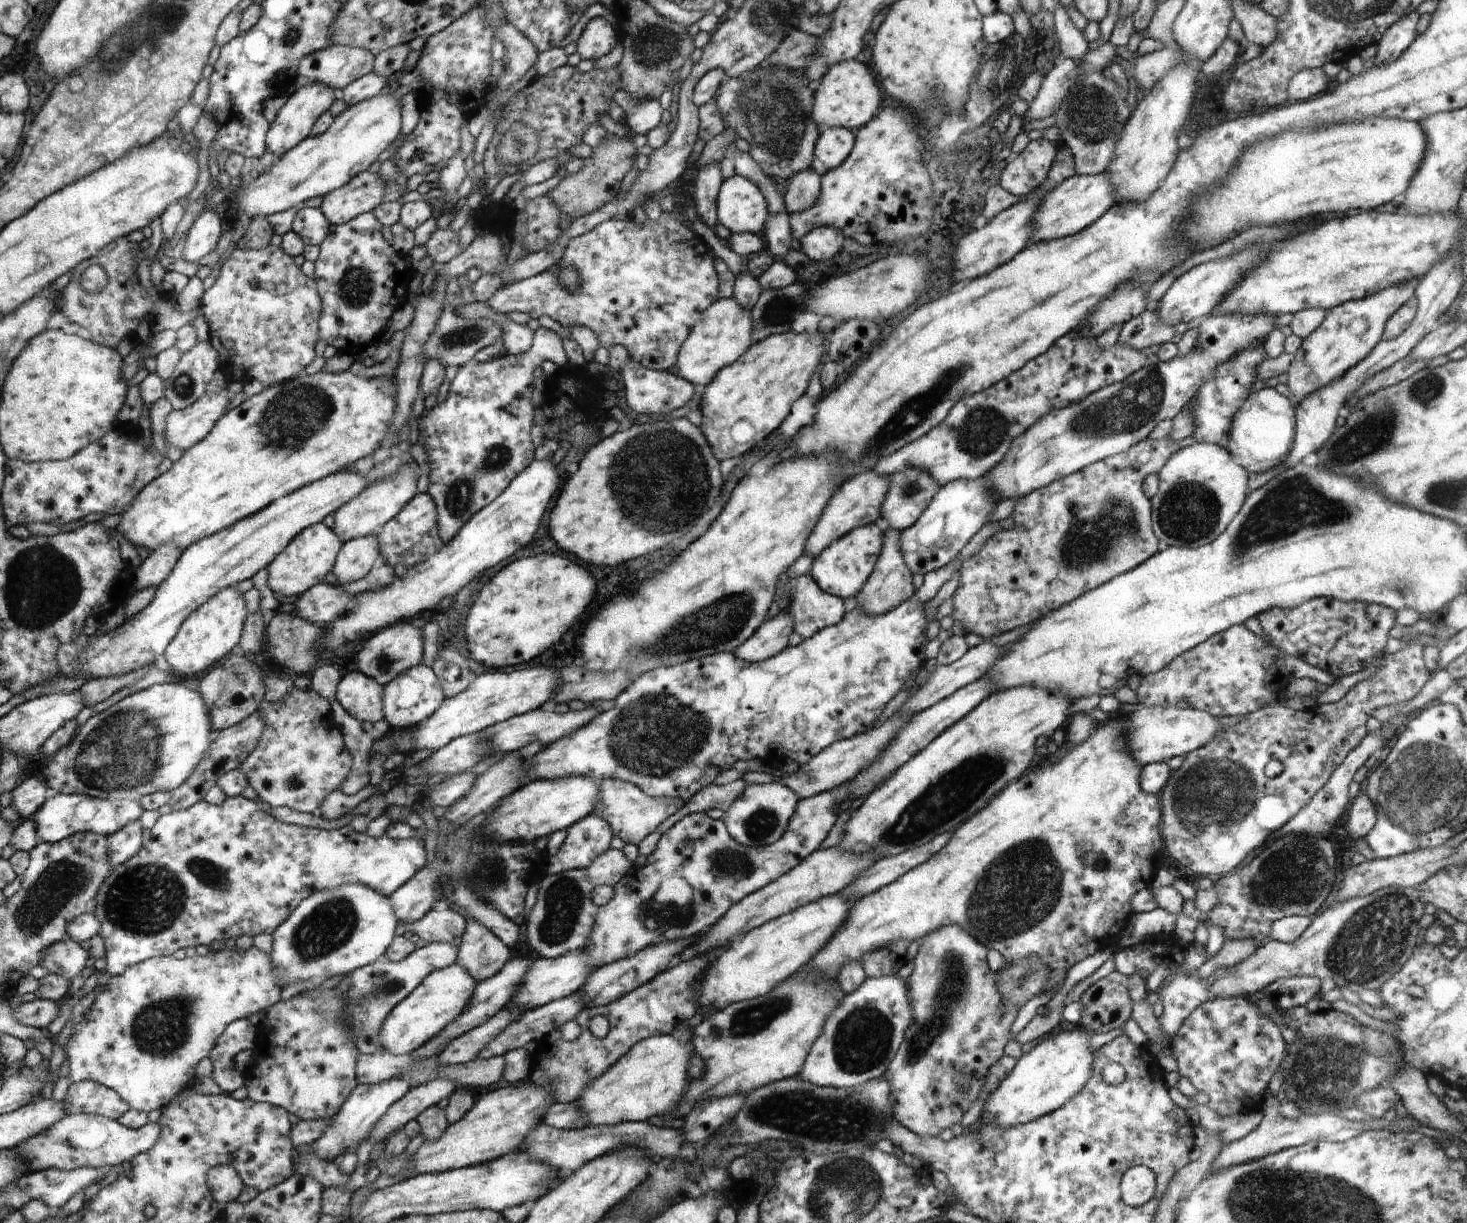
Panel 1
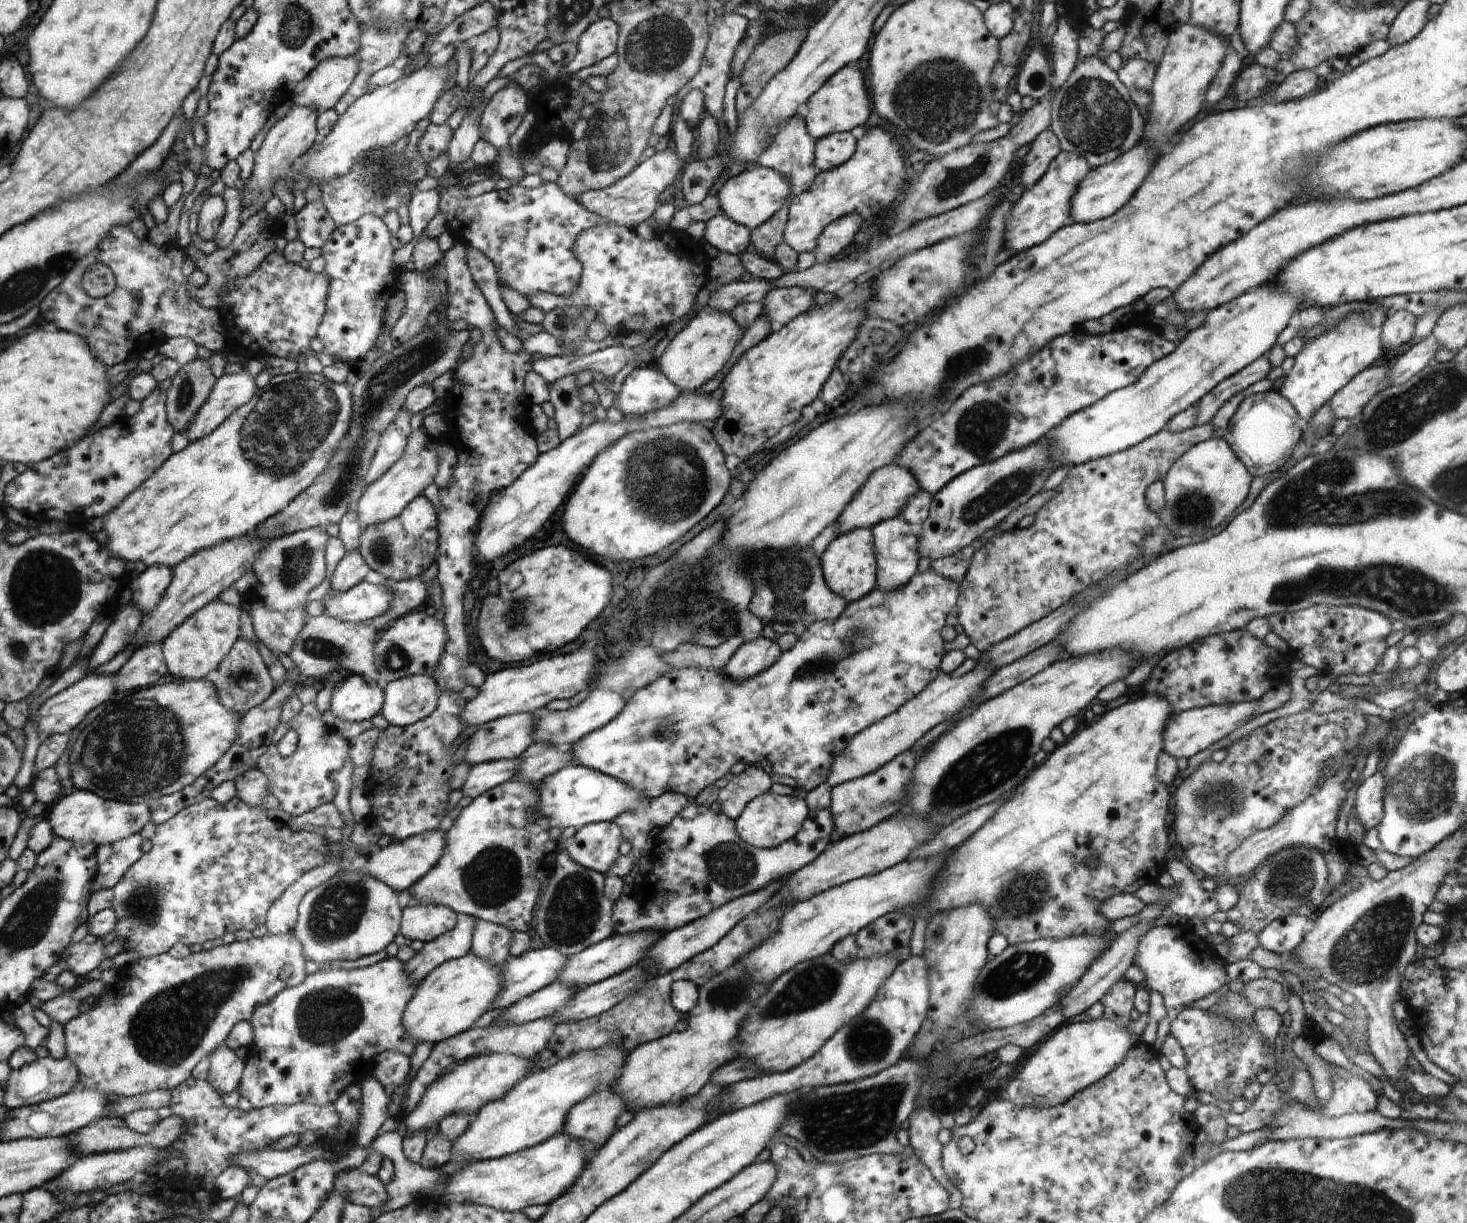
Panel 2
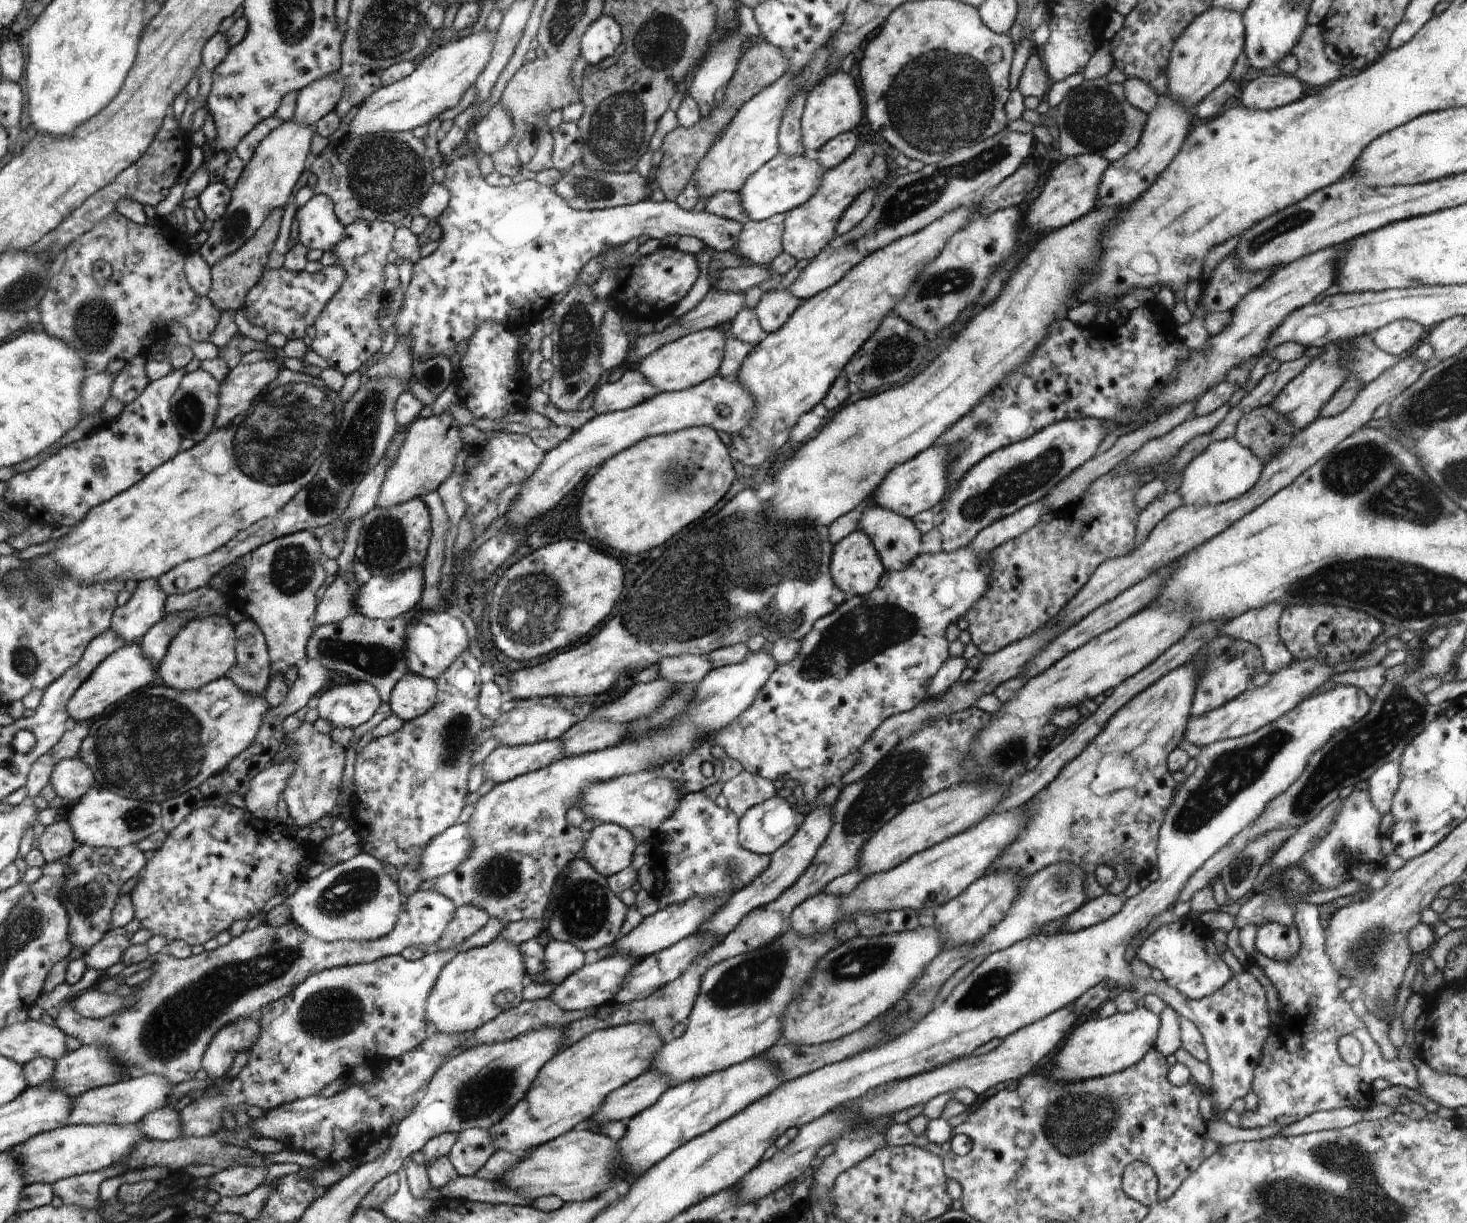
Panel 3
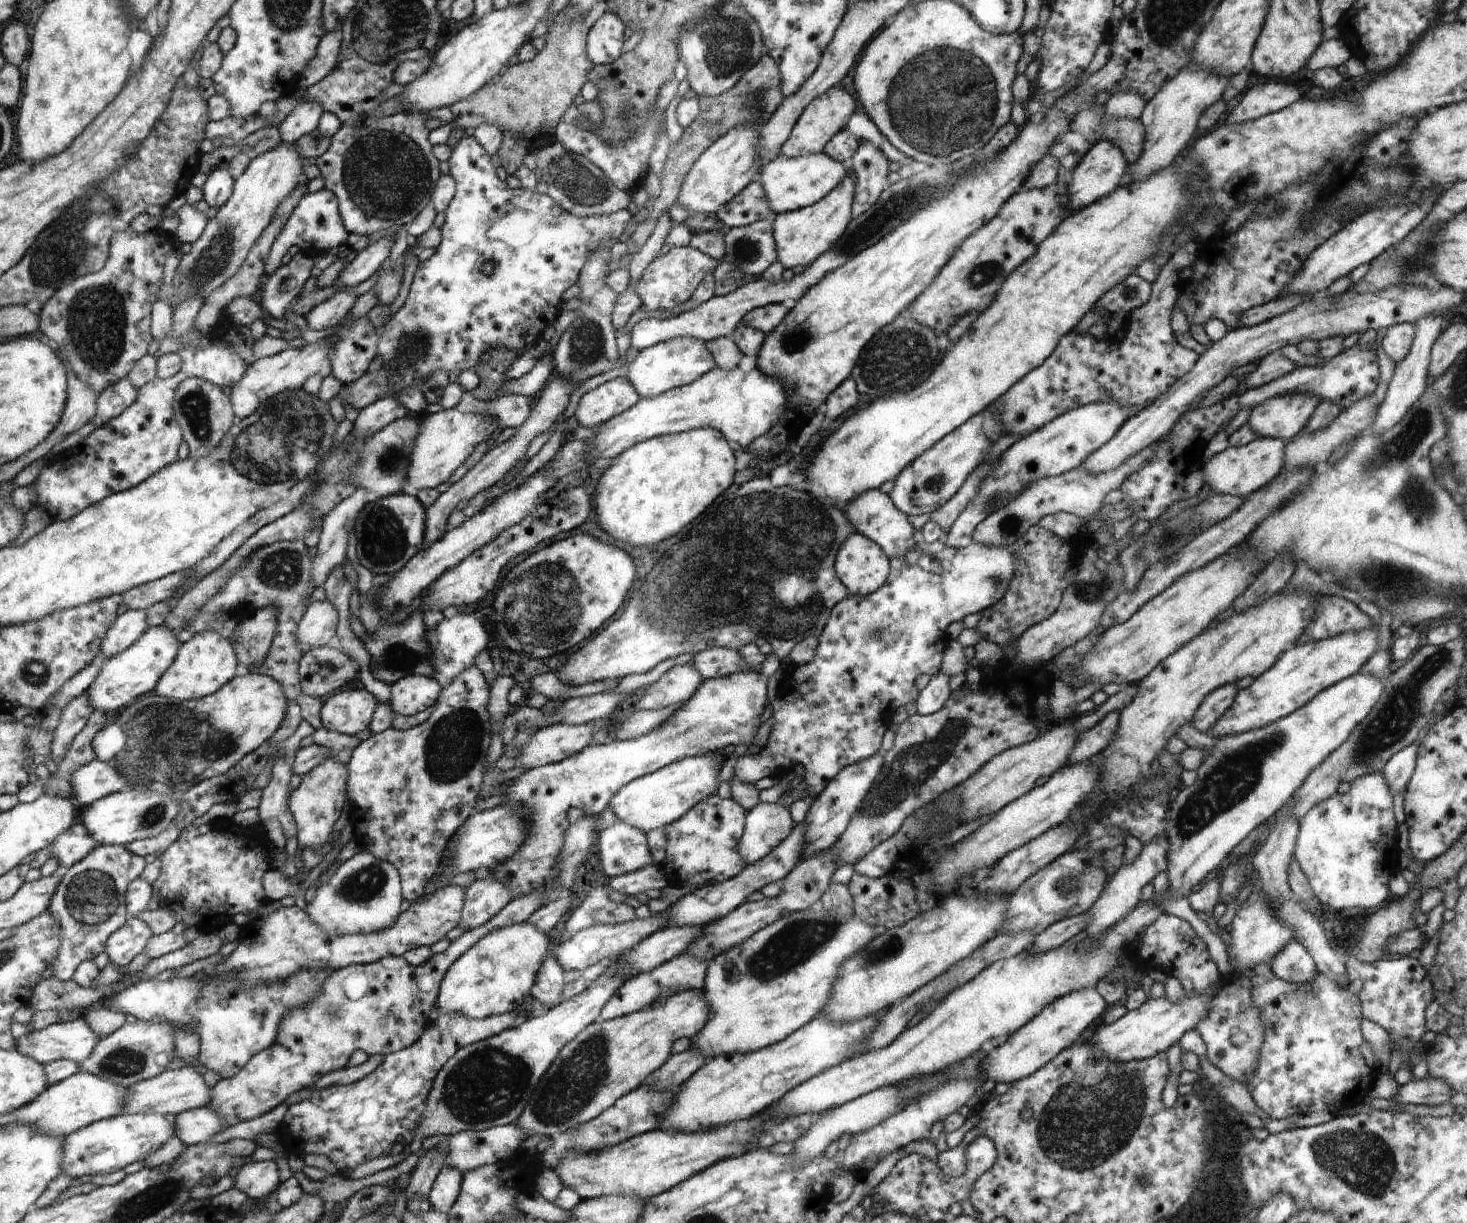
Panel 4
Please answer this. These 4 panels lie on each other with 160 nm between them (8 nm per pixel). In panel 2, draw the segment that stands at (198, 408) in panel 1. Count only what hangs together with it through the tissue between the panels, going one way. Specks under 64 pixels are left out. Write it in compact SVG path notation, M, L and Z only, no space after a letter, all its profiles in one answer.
M245 370L235 375L223 374L215 379L212 392L201 406L195 419L183 432L190 442L208 436L233 414L249 402L257 392L255 378Z

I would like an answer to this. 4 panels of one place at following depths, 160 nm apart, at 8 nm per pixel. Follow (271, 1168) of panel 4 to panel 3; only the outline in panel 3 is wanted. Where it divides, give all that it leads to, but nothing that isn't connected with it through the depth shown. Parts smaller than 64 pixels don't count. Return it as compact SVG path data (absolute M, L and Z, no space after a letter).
M234 1165L213 1174L204 1182L204 1187L220 1193L222 1197L239 1197L250 1194L264 1182L266 1167Z

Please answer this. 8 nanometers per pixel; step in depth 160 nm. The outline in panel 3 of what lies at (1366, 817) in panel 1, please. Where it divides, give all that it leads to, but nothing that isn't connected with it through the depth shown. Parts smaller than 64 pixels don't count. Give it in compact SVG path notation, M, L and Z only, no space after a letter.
M1399 762L1383 764L1368 777L1367 791L1372 806L1378 810L1381 817L1390 814L1391 802L1399 785Z

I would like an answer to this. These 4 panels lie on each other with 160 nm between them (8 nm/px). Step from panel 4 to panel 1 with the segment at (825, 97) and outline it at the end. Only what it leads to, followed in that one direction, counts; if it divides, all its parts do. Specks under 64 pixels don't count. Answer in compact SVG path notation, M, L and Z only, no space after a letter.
M846 60L831 66L821 78L818 90L814 92L813 119L820 130L825 127L839 127L847 130L860 129L873 120L880 106L880 88L876 85L870 70L858 60Z

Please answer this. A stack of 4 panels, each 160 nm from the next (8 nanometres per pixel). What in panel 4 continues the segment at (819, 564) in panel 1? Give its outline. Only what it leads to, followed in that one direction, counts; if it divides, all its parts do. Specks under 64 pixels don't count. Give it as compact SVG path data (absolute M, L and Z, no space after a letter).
M853 530L836 556L835 570L849 595L869 596L886 584L891 567L876 542Z

